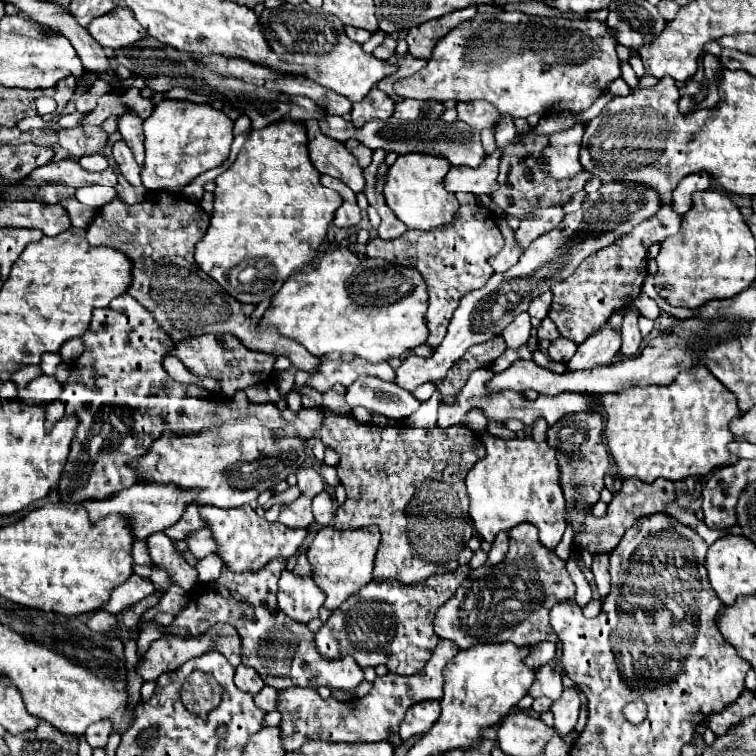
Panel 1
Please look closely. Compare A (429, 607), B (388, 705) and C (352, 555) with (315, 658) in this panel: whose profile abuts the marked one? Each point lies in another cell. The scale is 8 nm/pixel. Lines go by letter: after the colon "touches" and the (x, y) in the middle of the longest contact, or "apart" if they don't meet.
A: touches (335, 657)
B: touches (297, 686)
C: apart

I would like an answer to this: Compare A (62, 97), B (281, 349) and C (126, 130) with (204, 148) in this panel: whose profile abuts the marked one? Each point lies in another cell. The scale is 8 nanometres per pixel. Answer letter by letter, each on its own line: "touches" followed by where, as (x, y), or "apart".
A: apart
B: touches (165, 189)
C: touches (143, 144)

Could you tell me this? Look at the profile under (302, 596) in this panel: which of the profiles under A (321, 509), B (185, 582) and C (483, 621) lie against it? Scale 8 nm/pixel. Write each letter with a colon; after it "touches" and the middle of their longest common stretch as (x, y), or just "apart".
A: apart
B: apart
C: apart

